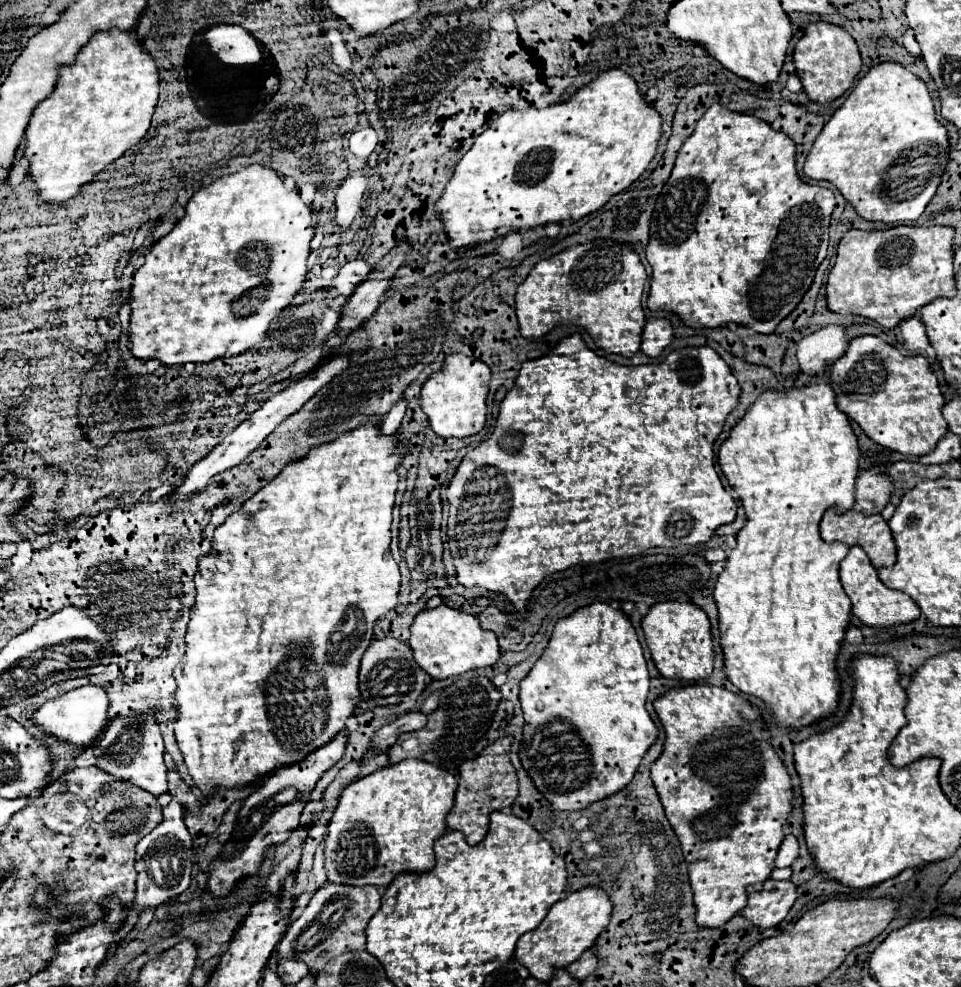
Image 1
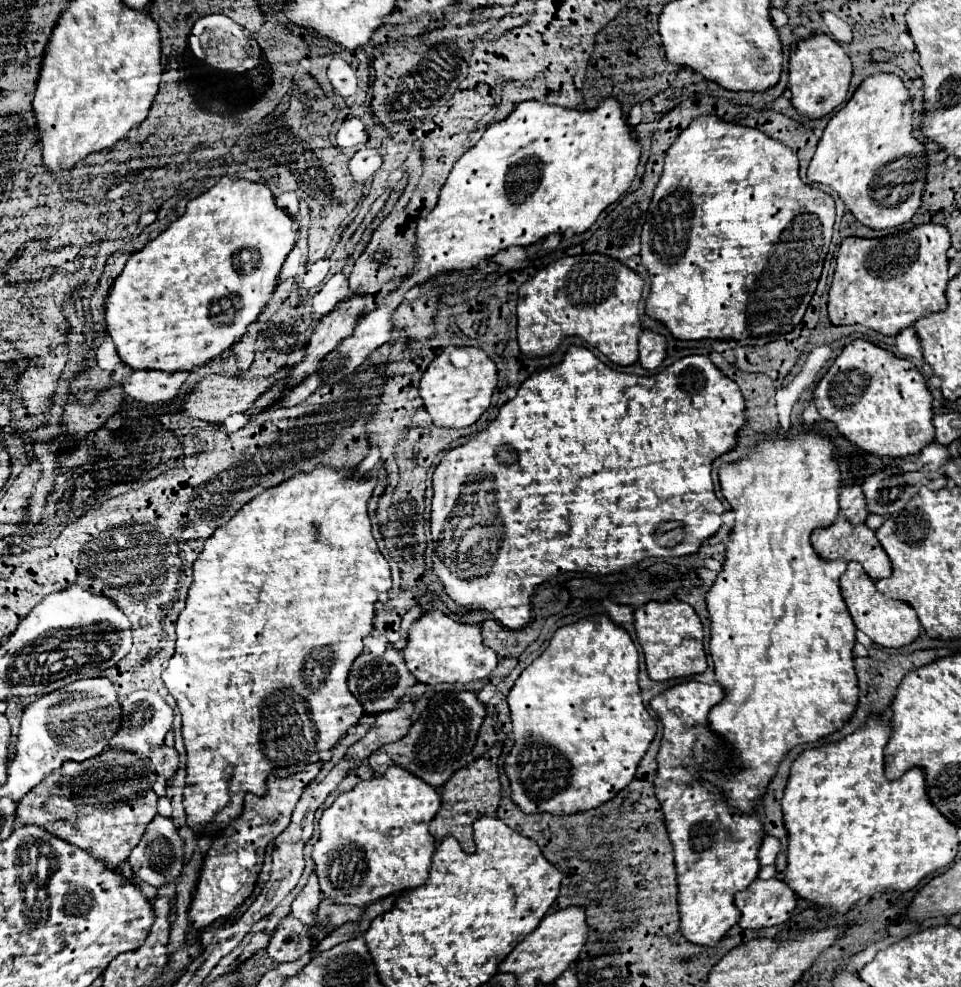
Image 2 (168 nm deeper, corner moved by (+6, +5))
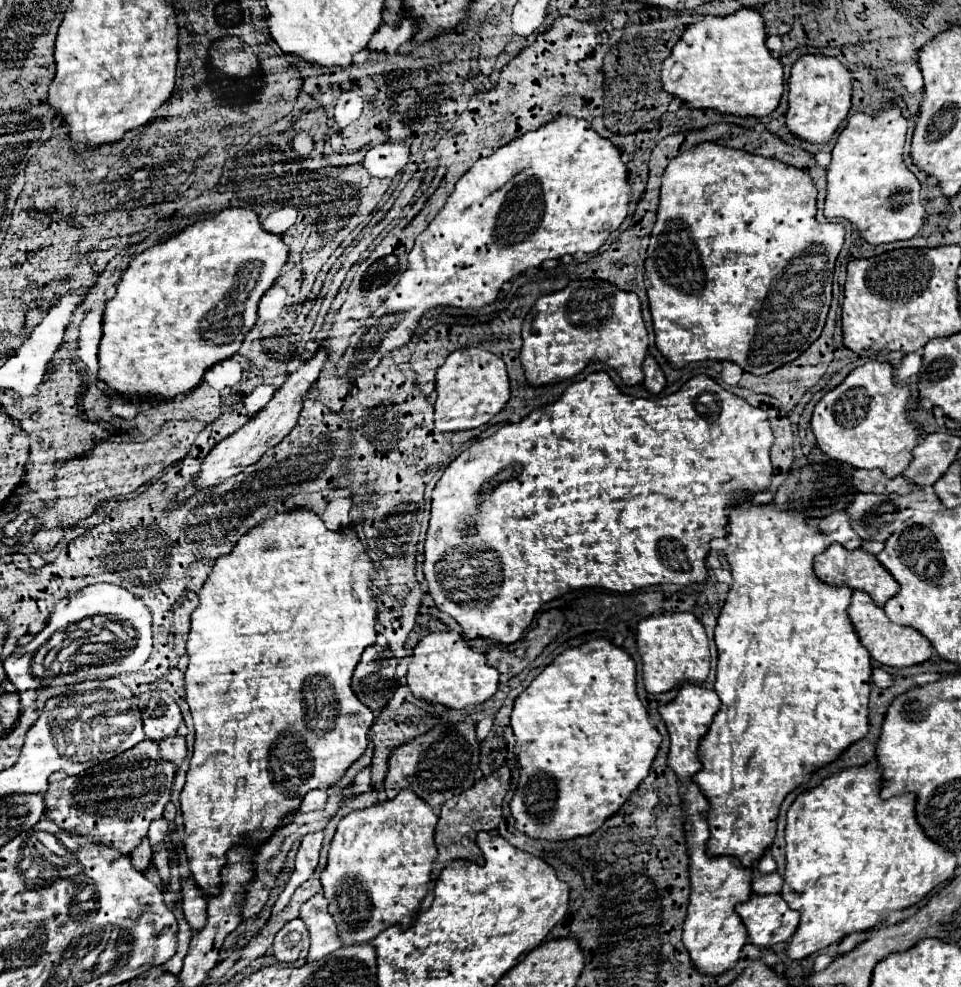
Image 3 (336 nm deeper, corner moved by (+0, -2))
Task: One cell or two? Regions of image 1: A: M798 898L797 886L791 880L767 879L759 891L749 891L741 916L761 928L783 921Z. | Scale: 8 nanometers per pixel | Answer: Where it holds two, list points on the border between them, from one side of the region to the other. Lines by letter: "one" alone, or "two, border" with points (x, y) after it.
A: one

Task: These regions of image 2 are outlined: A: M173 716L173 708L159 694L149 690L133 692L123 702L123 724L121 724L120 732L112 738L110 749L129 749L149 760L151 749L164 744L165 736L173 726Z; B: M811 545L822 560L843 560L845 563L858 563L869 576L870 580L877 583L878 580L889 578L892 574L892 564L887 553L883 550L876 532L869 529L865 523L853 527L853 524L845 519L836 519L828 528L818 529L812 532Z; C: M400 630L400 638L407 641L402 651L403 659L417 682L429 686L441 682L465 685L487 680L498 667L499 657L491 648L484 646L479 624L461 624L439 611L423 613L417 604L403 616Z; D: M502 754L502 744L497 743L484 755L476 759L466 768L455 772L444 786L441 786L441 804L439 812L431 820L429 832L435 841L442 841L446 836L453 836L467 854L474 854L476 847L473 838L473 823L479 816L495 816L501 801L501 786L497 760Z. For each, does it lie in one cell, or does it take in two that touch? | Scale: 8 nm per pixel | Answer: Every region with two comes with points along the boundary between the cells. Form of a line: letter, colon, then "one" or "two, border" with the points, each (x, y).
A: one
B: one
C: two, border (423, 613), (407, 630), (407, 640)
D: one

